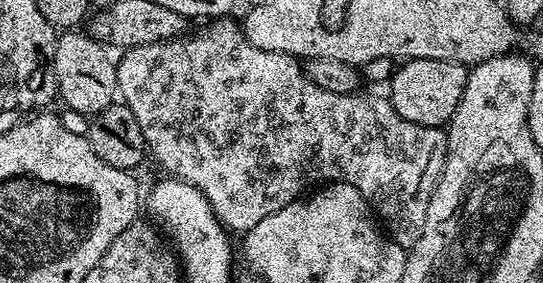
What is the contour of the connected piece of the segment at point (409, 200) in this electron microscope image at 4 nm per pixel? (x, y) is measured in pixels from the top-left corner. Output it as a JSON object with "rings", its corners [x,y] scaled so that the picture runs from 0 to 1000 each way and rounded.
{"rings":[[[392,67],[379,88],[385,88],[379,102],[370,102],[365,117],[350,113],[343,127],[326,131],[320,145],[295,145],[284,159],[258,159],[247,173],[232,173],[221,191],[223,216],[219,201],[214,219],[215,322],[221,353],[241,392],[241,406],[249,406],[249,424],[256,435],[256,463],[263,463],[269,530],[311,604],[309,622],[343,640],[346,654],[357,654],[381,703],[381,717],[389,717],[396,760],[416,813],[431,827],[436,820],[438,830],[459,823],[462,802],[470,802],[470,788],[492,774],[492,760],[506,760],[506,746],[549,707],[564,675],[593,647],[630,640],[654,661],[654,675],[669,689],[669,703],[705,784],[715,834],[724,841],[729,866],[748,887],[761,880],[764,859],[772,859],[772,830],[779,830],[779,802],[786,792],[786,717],[794,717],[794,689],[801,675],[805,640],[812,629],[823,548],[825,466],[812,449],[779,449],[742,420],[742,406],[735,406],[707,339],[665,343],[663,325],[617,336],[610,322],[595,322],[595,307],[580,307],[580,293],[565,265],[549,205],[514,180],[477,180],[477,166],[462,166],[462,152],[451,131],[449,99],[438,78],[435,88],[429,67]]]}

